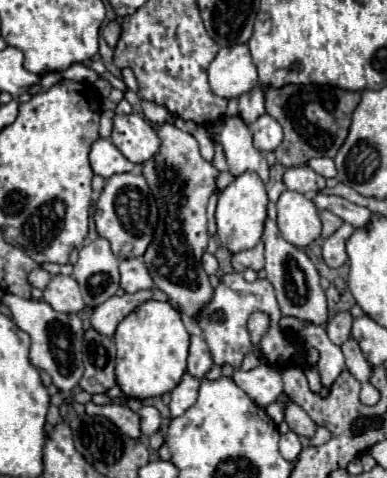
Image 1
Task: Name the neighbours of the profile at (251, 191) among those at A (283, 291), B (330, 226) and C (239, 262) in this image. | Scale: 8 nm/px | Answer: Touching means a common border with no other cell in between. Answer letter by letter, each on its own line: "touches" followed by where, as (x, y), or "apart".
A: touches (263, 229)
B: apart
C: touches (245, 249)

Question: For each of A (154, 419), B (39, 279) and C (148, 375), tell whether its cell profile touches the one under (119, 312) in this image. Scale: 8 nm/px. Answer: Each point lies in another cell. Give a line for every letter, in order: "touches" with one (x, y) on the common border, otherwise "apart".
A: apart
B: apart
C: touches (135, 308)

